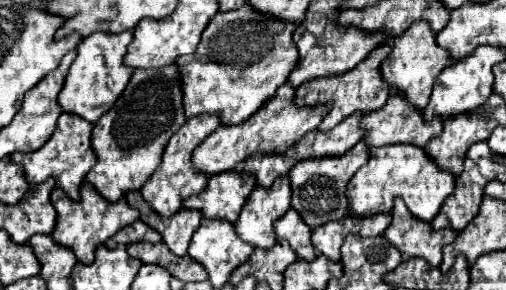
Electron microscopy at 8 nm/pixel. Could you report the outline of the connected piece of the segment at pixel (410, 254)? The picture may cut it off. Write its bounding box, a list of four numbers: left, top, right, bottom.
[384,200,456,266]

